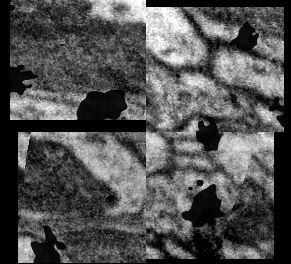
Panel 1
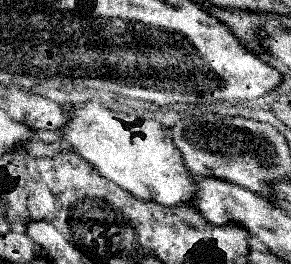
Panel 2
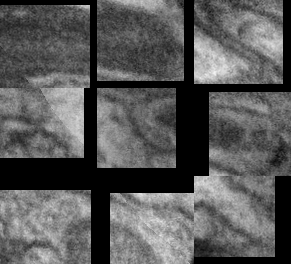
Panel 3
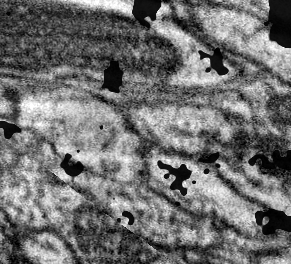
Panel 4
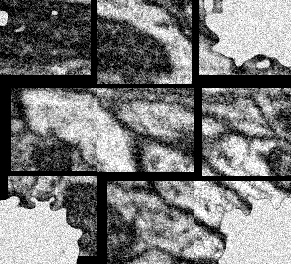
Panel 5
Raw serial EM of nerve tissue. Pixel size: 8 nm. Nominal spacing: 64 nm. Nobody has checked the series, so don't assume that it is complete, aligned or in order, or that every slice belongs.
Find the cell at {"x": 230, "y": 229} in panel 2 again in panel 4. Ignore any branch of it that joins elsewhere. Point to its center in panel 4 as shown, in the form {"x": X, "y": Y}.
{"x": 112, "y": 234}

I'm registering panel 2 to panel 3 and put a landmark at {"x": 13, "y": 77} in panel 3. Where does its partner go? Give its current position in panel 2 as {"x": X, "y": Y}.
{"x": 10, "y": 61}

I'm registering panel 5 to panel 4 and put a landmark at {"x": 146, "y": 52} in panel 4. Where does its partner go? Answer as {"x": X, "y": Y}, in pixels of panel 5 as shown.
{"x": 158, "y": 58}

